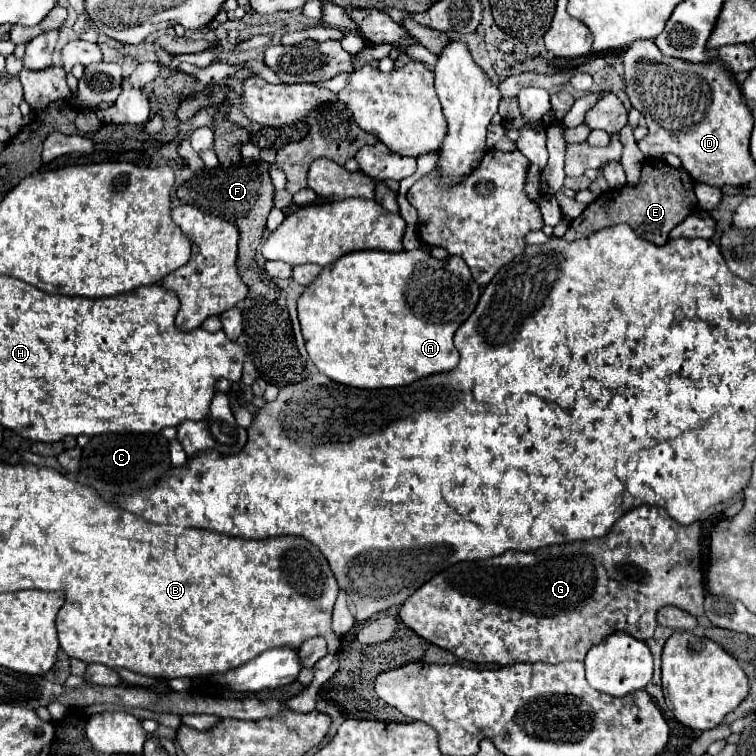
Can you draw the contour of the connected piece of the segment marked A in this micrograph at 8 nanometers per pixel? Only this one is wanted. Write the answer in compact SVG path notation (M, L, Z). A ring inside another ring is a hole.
M412 249L412 251L398 251L398 253L388 253L388 251L354 251L350 255L340 257L336 263L324 267L316 281L304 289L304 293L298 297L298 319L302 327L302 337L306 343L306 351L310 355L310 361L316 365L320 373L330 377L336 383L342 385L352 385L352 387L362 387L362 389L380 389L380 387L400 387L408 385L412 381L418 381L422 377L442 373L442 371L452 371L458 365L458 351L454 349L452 337L456 329L470 317L474 311L476 303L480 299L480 285L470 275L468 265L460 257L446 257L444 261L434 259L426 249Z

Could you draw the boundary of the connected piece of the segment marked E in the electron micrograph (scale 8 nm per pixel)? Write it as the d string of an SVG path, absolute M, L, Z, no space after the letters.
M646 159L642 169L642 181L636 187L612 189L600 195L592 205L588 205L578 219L570 221L570 227L564 235L566 241L576 241L588 237L604 227L612 227L618 223L628 223L638 237L648 239L654 245L664 245L668 241L668 233L682 223L694 209L698 201L694 195L694 181L686 169L670 167L662 159Z

